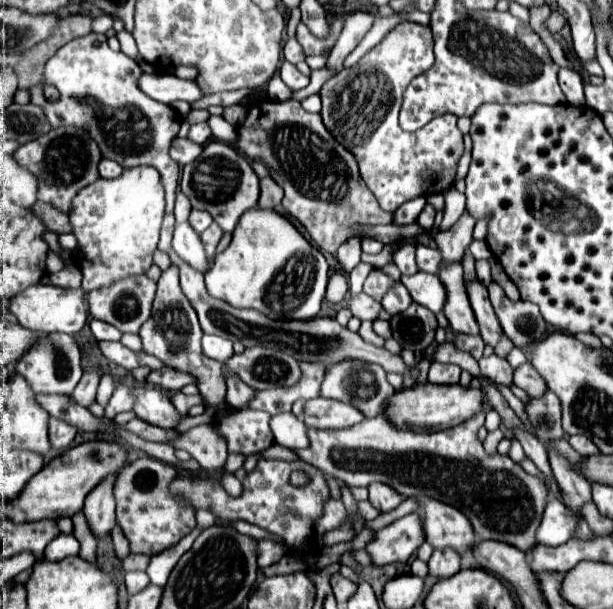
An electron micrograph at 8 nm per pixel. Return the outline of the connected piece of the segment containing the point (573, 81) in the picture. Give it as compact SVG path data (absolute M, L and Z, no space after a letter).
M562 68L558 78L560 78L560 88L562 88L564 96L566 96L566 102L572 104L572 106L584 106L586 102L584 102L582 78L576 72L568 70L568 68Z

